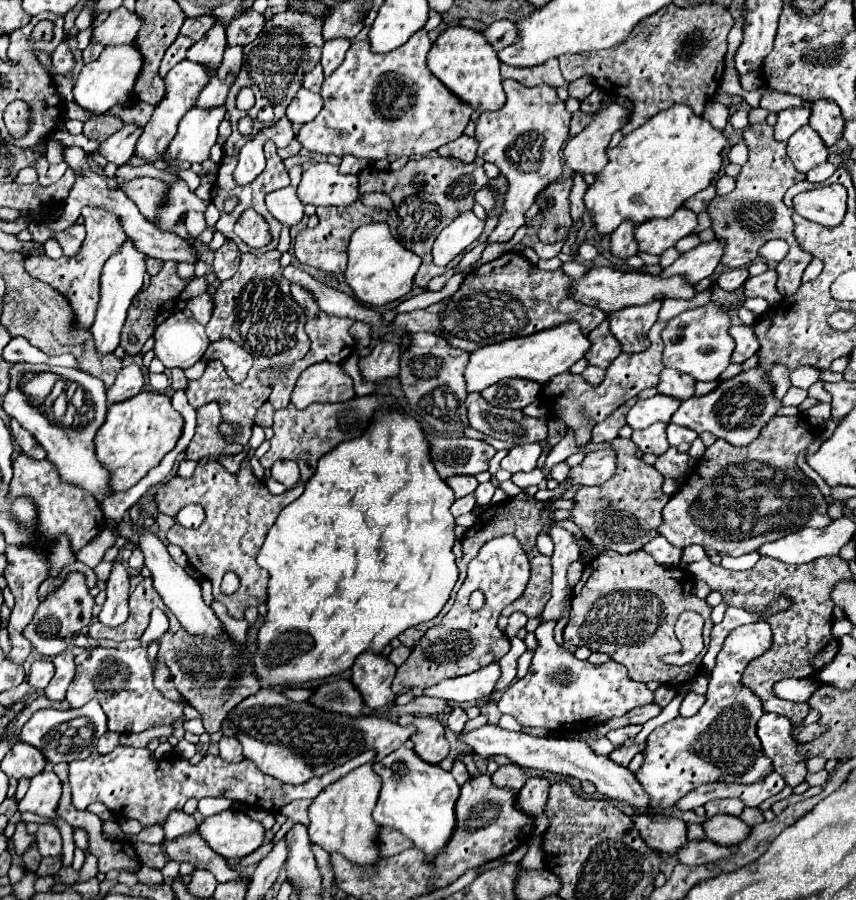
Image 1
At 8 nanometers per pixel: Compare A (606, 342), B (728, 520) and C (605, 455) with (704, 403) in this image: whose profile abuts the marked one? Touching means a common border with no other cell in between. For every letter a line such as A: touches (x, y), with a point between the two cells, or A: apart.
A: apart
B: touches (747, 443)
C: apart

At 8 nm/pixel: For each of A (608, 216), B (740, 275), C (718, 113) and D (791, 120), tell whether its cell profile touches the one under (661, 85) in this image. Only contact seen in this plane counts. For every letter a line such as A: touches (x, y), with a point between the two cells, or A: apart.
A: touches (664, 110)
B: apart
C: touches (705, 105)
D: apart

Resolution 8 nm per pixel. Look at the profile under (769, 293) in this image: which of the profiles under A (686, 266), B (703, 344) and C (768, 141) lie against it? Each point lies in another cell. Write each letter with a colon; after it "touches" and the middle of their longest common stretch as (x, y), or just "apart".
A: apart
B: apart
C: touches (776, 283)

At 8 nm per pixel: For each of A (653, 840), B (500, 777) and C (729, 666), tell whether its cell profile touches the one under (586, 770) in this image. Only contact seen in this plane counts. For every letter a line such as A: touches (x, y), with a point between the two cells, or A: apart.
A: touches (645, 814)
B: touches (518, 765)
C: touches (644, 790)

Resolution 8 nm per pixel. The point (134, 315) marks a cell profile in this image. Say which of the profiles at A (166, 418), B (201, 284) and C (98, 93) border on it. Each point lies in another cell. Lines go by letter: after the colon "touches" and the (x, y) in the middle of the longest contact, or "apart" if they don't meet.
A: apart
B: touches (183, 290)
C: apart

